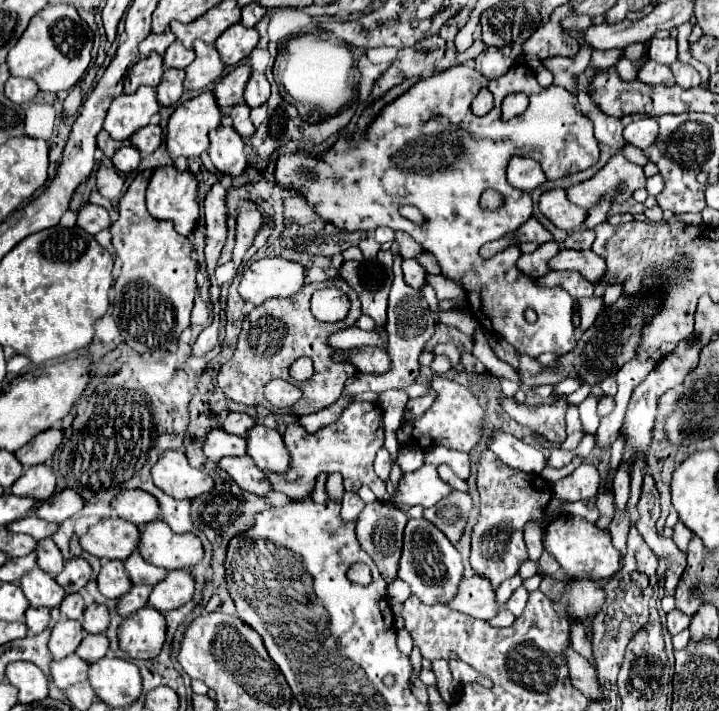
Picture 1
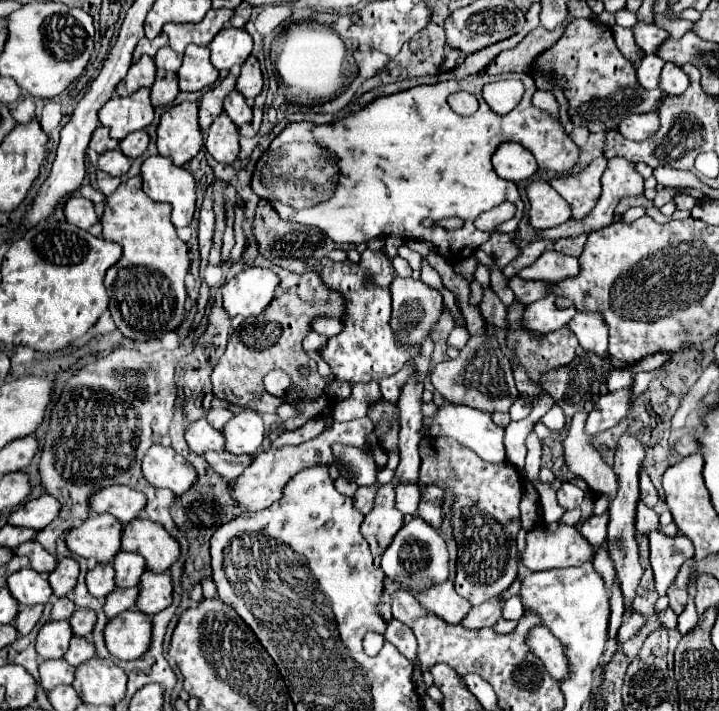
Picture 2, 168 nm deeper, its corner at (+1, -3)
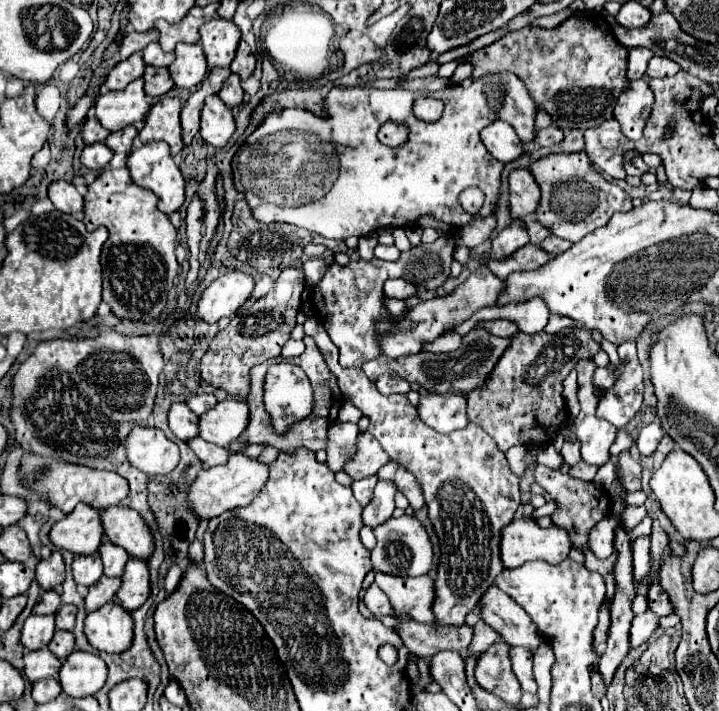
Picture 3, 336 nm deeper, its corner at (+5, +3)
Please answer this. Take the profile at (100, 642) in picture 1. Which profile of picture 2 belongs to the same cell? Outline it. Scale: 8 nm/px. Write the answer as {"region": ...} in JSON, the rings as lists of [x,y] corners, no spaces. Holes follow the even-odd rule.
{"region":[[[73,637],[71,639],[71,645],[69,645],[69,651],[63,655],[63,659],[67,661],[67,663],[71,663],[71,665],[81,665],[83,661],[87,661],[87,659],[91,659],[91,657],[95,657],[95,645],[89,641],[89,639],[85,639],[85,637]]]}

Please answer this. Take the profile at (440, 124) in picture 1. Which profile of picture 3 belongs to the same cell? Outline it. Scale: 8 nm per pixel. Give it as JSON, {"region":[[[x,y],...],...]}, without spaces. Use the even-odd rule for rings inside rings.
{"region":[[[511,73],[487,75],[473,81],[469,87],[449,85],[443,91],[431,93],[431,97],[445,103],[443,117],[437,123],[417,121],[411,111],[417,93],[407,89],[381,91],[371,87],[333,87],[323,105],[321,125],[319,115],[305,109],[279,109],[273,119],[271,113],[267,113],[265,121],[247,137],[247,143],[255,143],[259,135],[275,135],[275,131],[311,131],[311,135],[319,135],[319,139],[327,139],[327,143],[335,147],[335,155],[339,155],[339,177],[331,183],[331,191],[327,191],[323,199],[315,199],[315,203],[299,203],[299,207],[275,207],[275,203],[267,203],[267,199],[259,199],[259,195],[247,191],[245,201],[255,219],[261,223],[293,223],[335,241],[365,237],[381,227],[409,227],[425,213],[431,213],[435,219],[451,227],[461,227],[473,219],[457,199],[467,187],[479,187],[485,193],[485,203],[479,209],[479,215],[491,215],[500,195],[503,164],[485,151],[479,131],[495,119],[503,119],[513,125],[525,143],[535,139],[537,107],[525,83]],[[487,85],[499,85],[505,89],[499,111],[493,111],[487,105]],[[385,121],[407,123],[411,129],[409,141],[395,149],[381,145],[377,131]]]}

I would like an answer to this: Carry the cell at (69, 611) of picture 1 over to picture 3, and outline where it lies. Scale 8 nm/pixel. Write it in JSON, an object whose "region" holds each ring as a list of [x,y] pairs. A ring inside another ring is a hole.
{"region":[[[43,591],[39,603],[33,607],[33,613],[39,613],[39,615],[47,615],[47,613],[55,613],[61,605],[61,597],[57,591]]]}

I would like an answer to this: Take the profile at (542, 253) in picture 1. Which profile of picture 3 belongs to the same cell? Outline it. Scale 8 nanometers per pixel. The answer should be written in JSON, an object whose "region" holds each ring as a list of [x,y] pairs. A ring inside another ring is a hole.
{"region":[[[513,221],[511,225],[507,225],[493,241],[491,241],[491,253],[481,259],[481,264],[485,265],[491,259],[501,259],[507,257],[511,253],[515,253],[519,247],[527,245],[527,229],[521,221]]]}

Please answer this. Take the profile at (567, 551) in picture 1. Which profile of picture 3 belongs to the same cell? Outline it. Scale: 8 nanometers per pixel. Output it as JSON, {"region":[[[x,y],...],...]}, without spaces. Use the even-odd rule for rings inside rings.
{"region":[[[515,517],[507,527],[503,527],[501,531],[501,563],[507,569],[515,569],[527,561],[545,561],[551,565],[557,565],[559,561],[567,559],[569,551],[571,551],[571,543],[567,541],[567,533],[561,531],[561,527],[539,527],[533,519],[527,517]]]}

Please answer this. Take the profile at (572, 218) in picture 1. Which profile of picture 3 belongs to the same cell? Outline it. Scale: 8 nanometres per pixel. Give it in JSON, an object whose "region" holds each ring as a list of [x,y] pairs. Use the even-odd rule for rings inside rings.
{"region":[[[513,169],[509,173],[509,213],[513,219],[521,219],[535,213],[539,203],[539,187],[527,169]]]}

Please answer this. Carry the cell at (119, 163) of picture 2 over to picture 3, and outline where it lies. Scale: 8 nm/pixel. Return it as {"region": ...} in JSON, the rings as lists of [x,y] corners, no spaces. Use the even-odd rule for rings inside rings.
{"region":[[[93,143],[81,151],[79,159],[81,159],[81,165],[85,165],[87,169],[101,171],[109,165],[111,157],[113,157],[113,151],[105,143]]]}

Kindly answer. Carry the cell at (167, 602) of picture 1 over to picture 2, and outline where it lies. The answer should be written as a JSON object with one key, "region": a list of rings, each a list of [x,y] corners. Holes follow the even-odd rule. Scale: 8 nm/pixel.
{"region":[[[145,571],[139,583],[137,607],[147,615],[157,615],[173,603],[173,581],[169,573]]]}

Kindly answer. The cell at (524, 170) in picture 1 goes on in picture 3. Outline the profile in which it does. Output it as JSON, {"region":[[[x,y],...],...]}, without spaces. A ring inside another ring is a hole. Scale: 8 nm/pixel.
{"region":[[[493,121],[481,131],[481,139],[487,151],[501,163],[509,163],[523,155],[521,139],[515,135],[515,129],[505,121]]]}

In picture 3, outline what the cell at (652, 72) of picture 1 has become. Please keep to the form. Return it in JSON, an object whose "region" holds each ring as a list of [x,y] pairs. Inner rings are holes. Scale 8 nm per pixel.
{"region":[[[635,47],[629,49],[629,57],[627,57],[627,77],[629,79],[641,79],[645,75],[647,63],[653,57],[651,51],[647,51],[645,47]]]}

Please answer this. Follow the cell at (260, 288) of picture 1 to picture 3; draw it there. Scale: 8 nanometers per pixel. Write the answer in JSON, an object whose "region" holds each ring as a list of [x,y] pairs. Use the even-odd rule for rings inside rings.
{"region":[[[241,271],[225,273],[201,293],[195,313],[205,323],[217,323],[221,317],[229,317],[241,309],[249,299],[253,287],[255,281],[249,275]]]}

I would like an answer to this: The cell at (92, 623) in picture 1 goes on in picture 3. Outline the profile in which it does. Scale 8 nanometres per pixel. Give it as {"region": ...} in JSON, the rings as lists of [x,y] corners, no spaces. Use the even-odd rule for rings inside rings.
{"region":[[[61,605],[59,611],[55,613],[55,627],[71,631],[71,627],[75,627],[75,613],[77,613],[75,605]]]}

